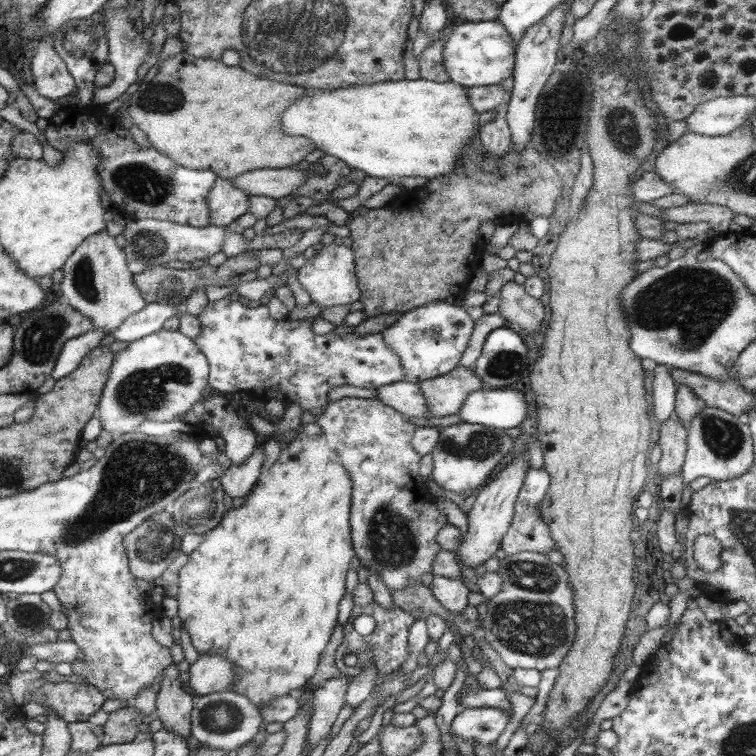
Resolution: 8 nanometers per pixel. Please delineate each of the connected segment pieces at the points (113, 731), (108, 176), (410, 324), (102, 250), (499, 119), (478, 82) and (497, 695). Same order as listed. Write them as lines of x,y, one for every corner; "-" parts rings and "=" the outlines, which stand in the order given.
132,705
119,708
108,716
100,741
103,745
127,743
137,736
138,724
144,720
143,713
=
94,103
88,105
85,112
77,106
59,108
47,121
44,132
47,143
57,151
65,153
71,151
74,145
86,143
102,156
97,178
111,198
115,210
123,212
125,216
129,213
131,220
173,221
193,228
211,225
205,198
219,179
215,173
208,169
182,168
153,147
142,150
115,115
105,113
103,106
=
429,302
401,314
401,317
380,332
385,346
397,354
405,372
405,382
418,384
422,380
448,374
458,366
469,344
473,320
457,302
=
101,231
96,235
89,236
87,240
73,253
65,267
62,269
64,279
60,283
61,295
67,297
67,302
77,311
89,317
93,321
94,328
103,329
107,334
113,334
115,328
121,325
125,318
139,312
145,305
144,298
133,285
132,274
127,269
127,260
122,249
117,247
113,236
109,232
=
500,112
478,130
485,152
493,158
500,158
510,147
511,133
505,122
505,112
=
455,21
444,40
441,56
450,81
463,87
499,84
512,76
516,43
503,24
491,21
=
466,676
463,686
461,686
460,695
458,705
464,709
497,707
501,711
505,711
509,718
513,713
511,705
504,702
504,694
501,690
482,690
477,684
476,676

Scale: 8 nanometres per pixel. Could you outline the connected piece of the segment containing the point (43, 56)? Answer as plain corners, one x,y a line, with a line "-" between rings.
41,36
37,56
31,59
32,78
38,94
51,101
69,96
77,89
75,78
67,70
67,62
54,46
55,36

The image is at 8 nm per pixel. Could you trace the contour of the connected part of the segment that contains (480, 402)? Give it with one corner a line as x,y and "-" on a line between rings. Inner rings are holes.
485,387
471,392
456,415
460,423
505,430
519,427
526,412
524,396
515,388

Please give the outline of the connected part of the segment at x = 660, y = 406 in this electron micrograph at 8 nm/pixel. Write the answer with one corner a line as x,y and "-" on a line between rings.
657,364
653,369
651,408
653,408
656,428
668,420
674,412
676,386
669,376
669,367

